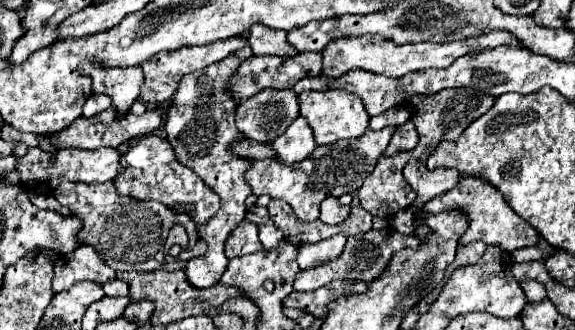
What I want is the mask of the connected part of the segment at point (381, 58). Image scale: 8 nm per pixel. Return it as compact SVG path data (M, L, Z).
M492 30L492 34L480 34L478 38L464 38L460 42L446 42L446 44L420 42L420 44L398 46L398 44L388 42L388 40L380 38L380 36L376 36L376 38L362 36L362 38L336 40L336 42L330 42L324 48L324 52L322 52L322 56L324 56L322 74L330 76L330 78L338 78L340 74L346 74L348 70L360 68L360 70L368 70L368 72L374 72L374 74L384 74L384 76L400 78L400 76L404 76L408 72L420 72L420 70L428 70L428 68L446 68L456 58L460 58L464 54L480 52L480 50L490 50L490 48L496 48L500 44L522 48L520 42L516 42L516 38L512 38L512 34L508 34L506 30Z

